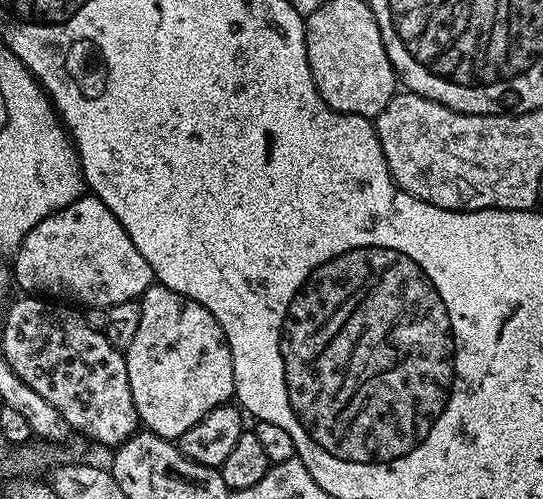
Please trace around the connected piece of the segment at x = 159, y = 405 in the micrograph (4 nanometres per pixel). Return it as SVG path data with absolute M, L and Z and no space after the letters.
M154 282L139 297L139 303L139 330L131 346L124 349L127 382L131 382L131 398L135 402L138 421L148 431L165 440L177 442L208 412L234 399L235 374L231 350L219 322L215 322L213 315L203 306L199 306L199 302Z

